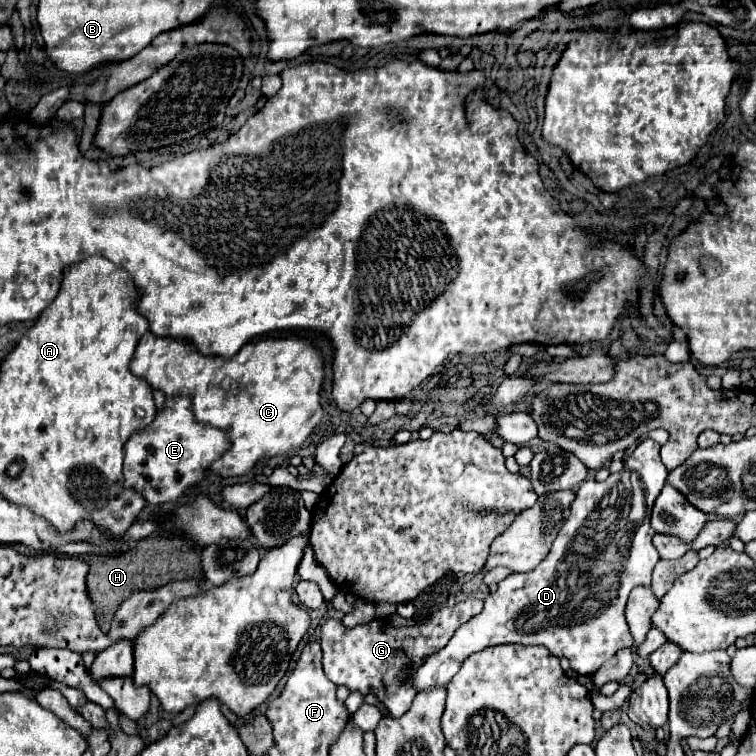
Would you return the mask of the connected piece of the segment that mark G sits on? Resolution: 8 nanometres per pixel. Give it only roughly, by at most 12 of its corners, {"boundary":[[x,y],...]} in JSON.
{"boundary":[[468,597],[412,627],[322,627],[326,677],[376,695],[390,717],[414,669],[482,611]]}

